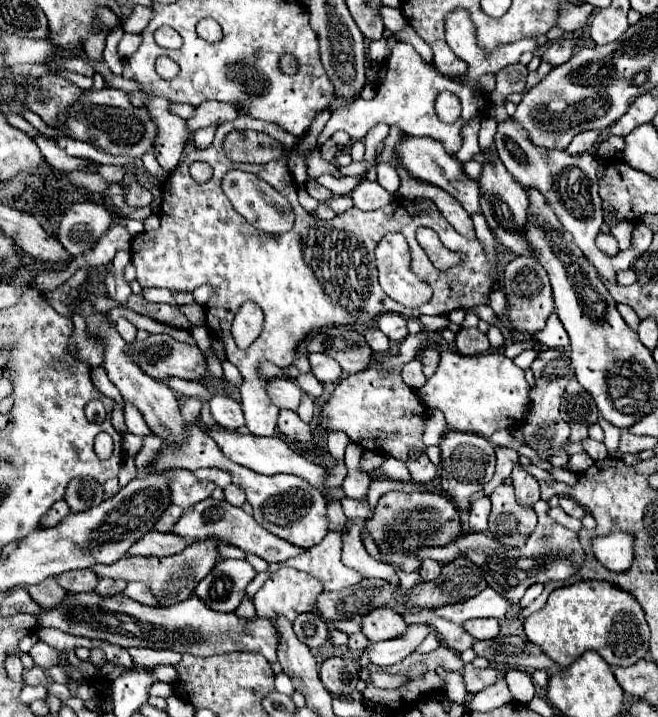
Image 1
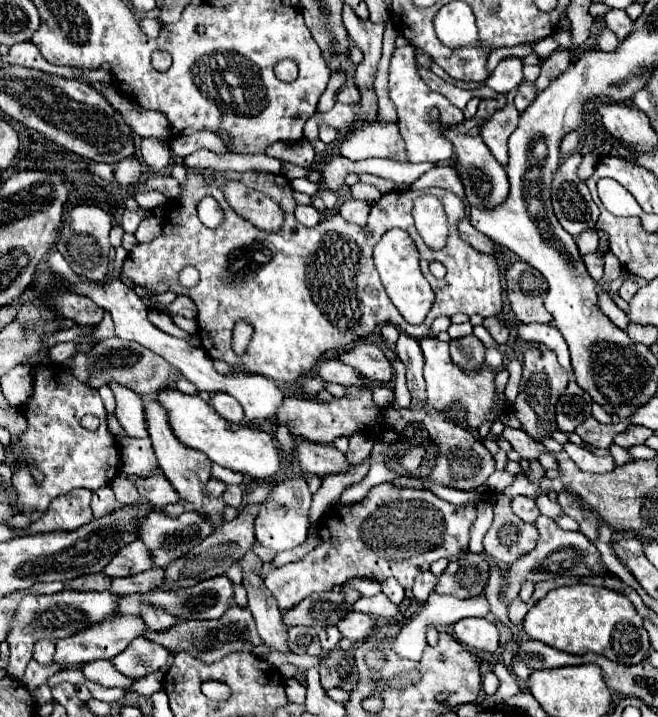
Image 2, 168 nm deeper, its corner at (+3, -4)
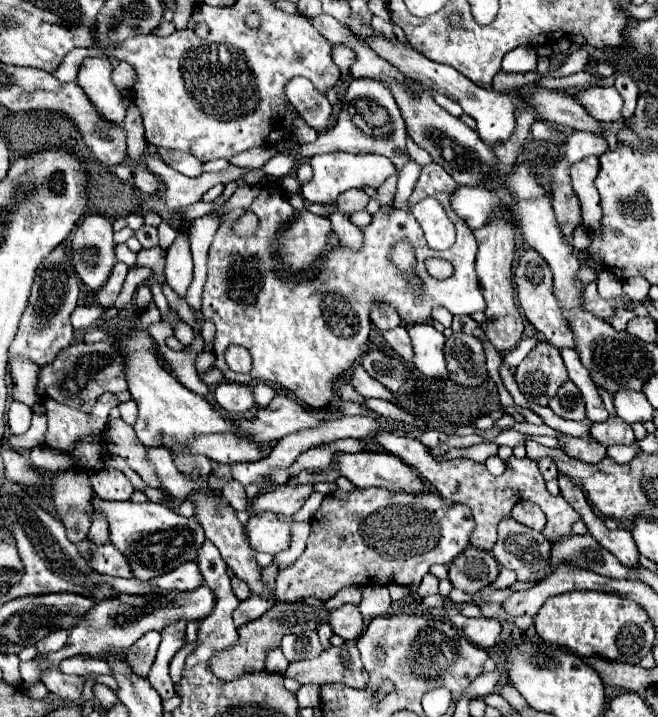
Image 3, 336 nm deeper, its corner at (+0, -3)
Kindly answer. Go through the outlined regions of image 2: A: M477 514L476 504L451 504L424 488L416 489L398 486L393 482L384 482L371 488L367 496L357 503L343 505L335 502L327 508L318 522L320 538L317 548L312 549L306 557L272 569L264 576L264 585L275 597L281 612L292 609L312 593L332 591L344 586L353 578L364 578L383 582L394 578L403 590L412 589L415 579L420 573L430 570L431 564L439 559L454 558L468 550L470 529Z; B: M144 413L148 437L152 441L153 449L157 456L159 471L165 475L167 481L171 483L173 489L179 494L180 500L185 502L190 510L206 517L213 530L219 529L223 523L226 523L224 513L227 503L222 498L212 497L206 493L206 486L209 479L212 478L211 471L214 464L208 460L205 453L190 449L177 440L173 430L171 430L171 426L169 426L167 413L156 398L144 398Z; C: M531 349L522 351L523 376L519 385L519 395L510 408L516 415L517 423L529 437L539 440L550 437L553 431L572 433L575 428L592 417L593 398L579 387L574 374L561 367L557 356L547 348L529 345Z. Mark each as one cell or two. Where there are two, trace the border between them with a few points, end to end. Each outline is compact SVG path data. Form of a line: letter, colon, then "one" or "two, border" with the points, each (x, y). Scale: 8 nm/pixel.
A: one
B: one
C: two, border (571, 373), (567, 384), (554, 405), (554, 421), (558, 428)

